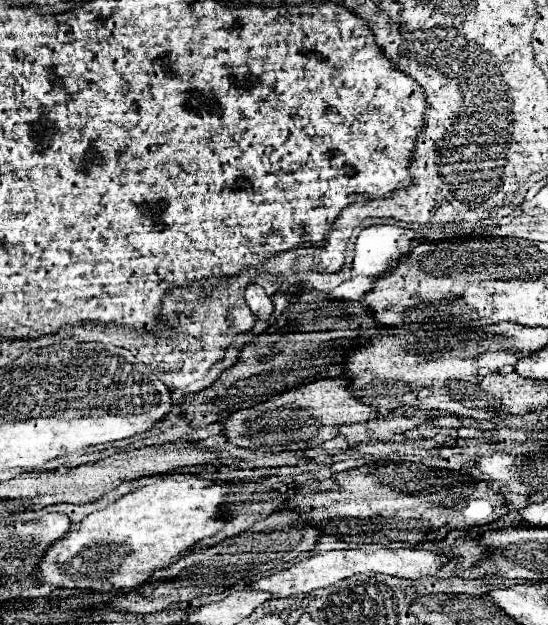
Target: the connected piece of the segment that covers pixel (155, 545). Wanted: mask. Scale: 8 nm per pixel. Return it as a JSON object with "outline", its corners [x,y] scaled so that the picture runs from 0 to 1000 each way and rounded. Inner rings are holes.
{"outline":[[[338,766],[338,770],[290,770],[290,776],[268,776],[246,782],[221,798],[206,802],[184,818],[159,824],[141,850],[126,850],[119,859],[93,869],[75,898],[68,901],[64,920],[57,920],[75,936],[97,936],[104,942],[130,946],[214,946],[214,942],[243,942],[268,930],[279,914],[301,910],[327,894],[345,875],[374,859],[389,859],[403,846],[407,824],[400,821],[400,808],[411,805],[414,779],[396,776],[392,770],[374,766]]]}

